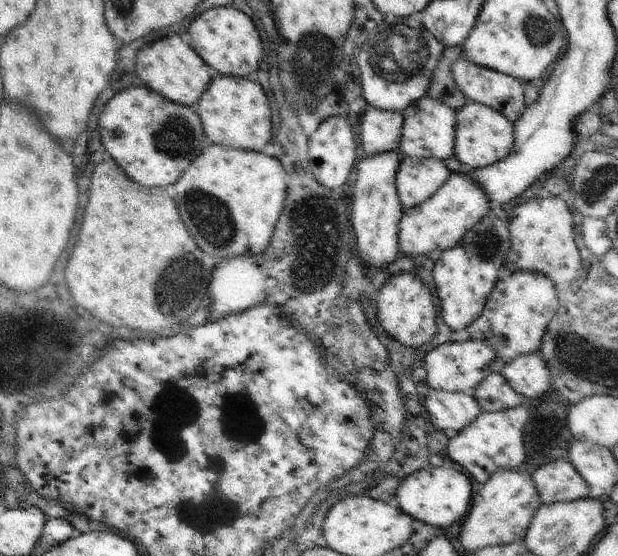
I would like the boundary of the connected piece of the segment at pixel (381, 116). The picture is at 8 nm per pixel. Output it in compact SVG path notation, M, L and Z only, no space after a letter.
M367 104L365 113L360 115L362 158L375 157L377 153L400 152L403 122L402 113L379 111Z

